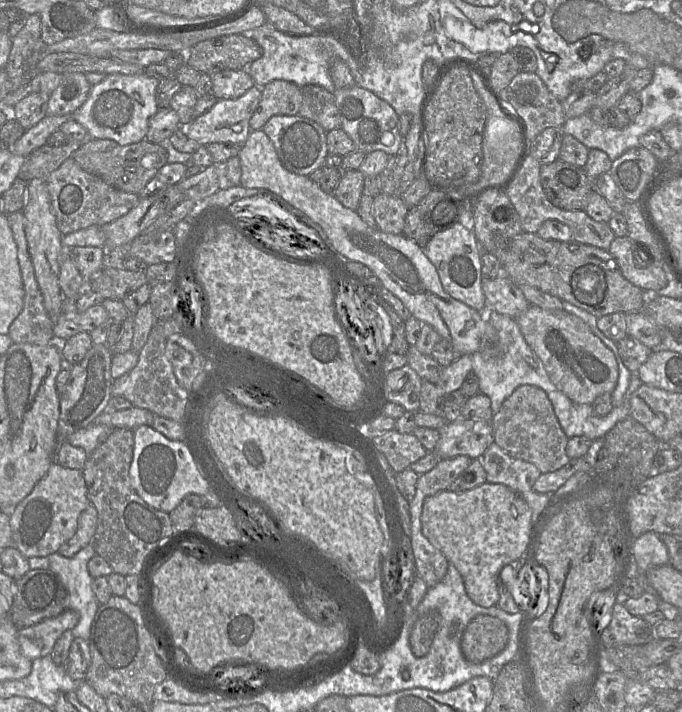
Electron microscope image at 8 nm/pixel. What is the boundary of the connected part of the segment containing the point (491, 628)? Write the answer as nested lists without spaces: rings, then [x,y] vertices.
[[[480,614],[467,625],[461,650],[466,660],[479,664],[503,651],[509,640],[509,630],[499,618]]]

